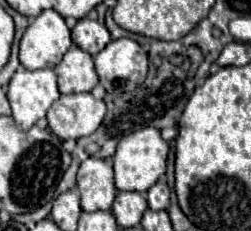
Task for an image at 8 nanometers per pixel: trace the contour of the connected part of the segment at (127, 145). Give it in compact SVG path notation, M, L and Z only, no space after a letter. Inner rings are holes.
M148 126L142 130L136 130L122 138L122 142L116 148L114 154L114 174L116 174L116 188L118 190L134 190L134 192L146 192L154 182L166 172L166 158L168 158L168 142L160 136L160 130Z

